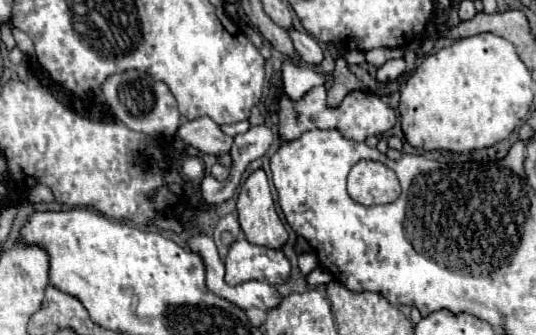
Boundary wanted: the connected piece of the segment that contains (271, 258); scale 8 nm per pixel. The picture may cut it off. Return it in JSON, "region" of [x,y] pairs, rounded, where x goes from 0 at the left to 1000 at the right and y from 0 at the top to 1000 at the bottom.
{"region":[[[450,713],[427,737],[420,773],[420,839],[442,851],[465,833],[494,839],[502,851],[532,845],[543,821],[543,785],[524,743],[502,743],[468,731],[461,713]]]}

